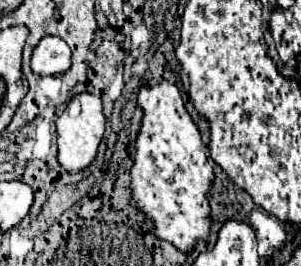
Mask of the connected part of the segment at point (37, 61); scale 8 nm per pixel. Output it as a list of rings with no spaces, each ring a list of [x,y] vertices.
[[[58,36],[42,38],[32,54],[32,70],[38,76],[60,76],[72,66],[72,50]]]

